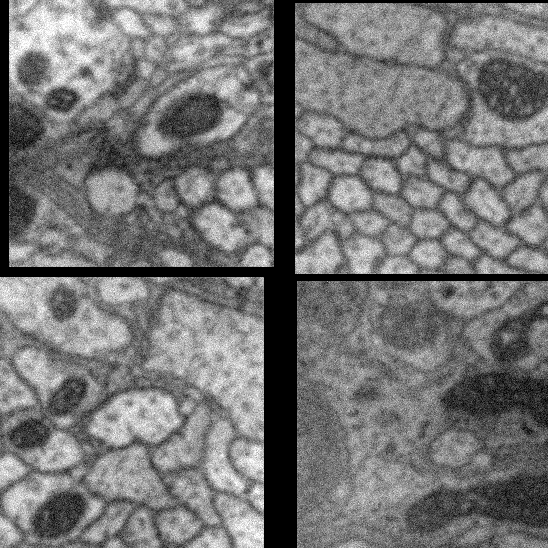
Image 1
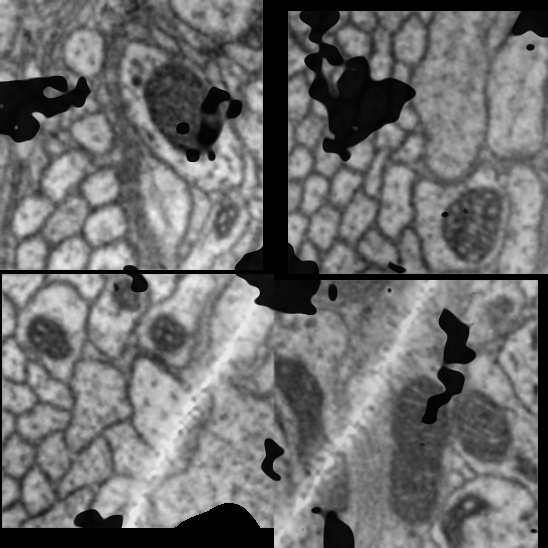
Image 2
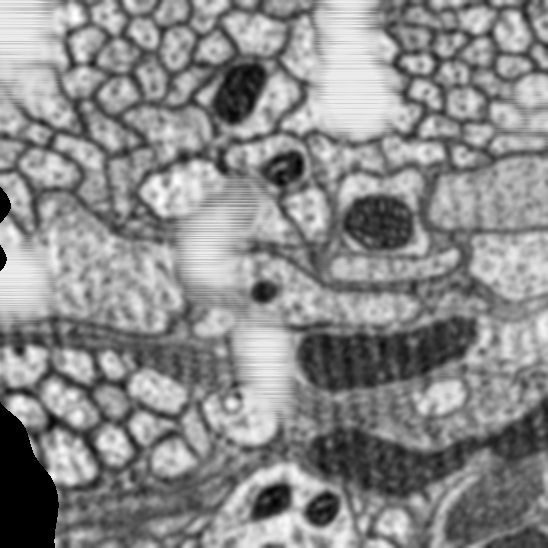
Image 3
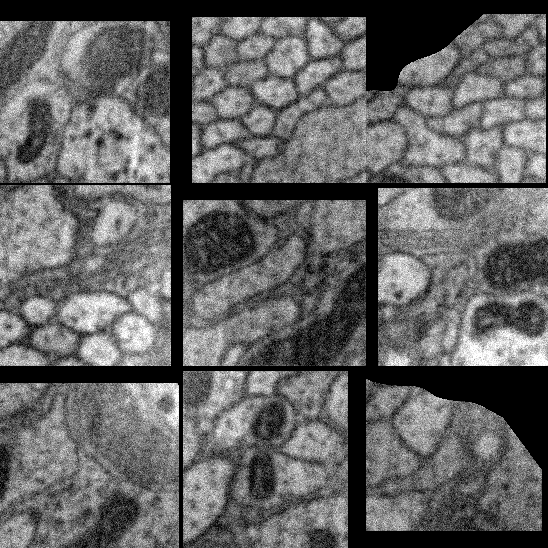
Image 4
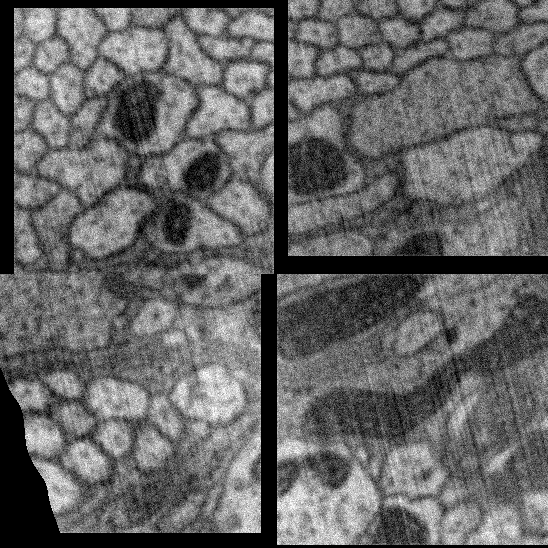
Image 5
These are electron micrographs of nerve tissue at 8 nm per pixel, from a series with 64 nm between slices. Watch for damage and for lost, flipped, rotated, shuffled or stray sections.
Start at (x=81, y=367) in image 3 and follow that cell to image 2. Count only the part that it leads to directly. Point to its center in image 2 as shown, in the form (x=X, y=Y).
(x=31, y=256)

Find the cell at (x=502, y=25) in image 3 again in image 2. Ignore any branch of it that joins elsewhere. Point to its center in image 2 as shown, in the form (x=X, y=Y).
(x=293, y=98)

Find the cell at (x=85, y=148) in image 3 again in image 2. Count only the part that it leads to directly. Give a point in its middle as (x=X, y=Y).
(x=120, y=489)

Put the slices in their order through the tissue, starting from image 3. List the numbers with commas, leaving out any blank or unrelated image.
3, 5, 4, 1, 2

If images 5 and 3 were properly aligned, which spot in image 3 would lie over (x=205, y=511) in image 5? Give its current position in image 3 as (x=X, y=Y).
(x=204, y=518)

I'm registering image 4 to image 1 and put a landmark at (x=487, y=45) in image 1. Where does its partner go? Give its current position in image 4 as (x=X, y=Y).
(x=262, y=258)

